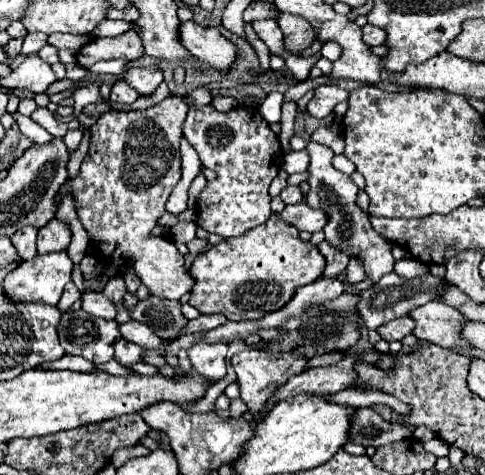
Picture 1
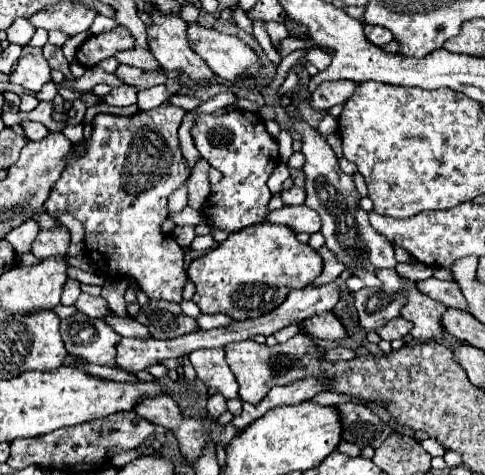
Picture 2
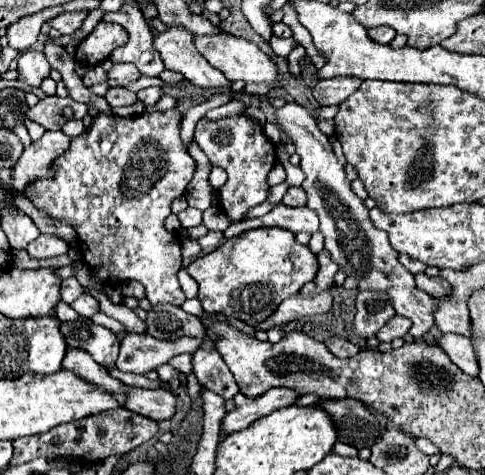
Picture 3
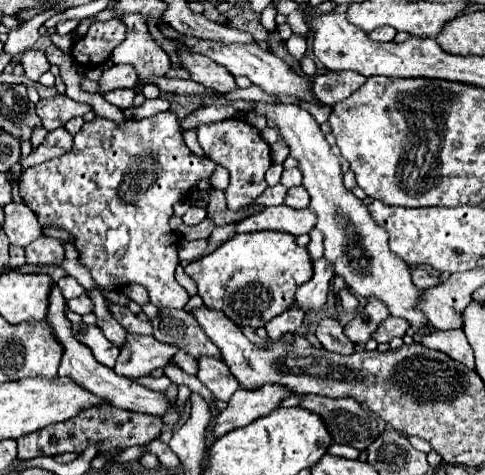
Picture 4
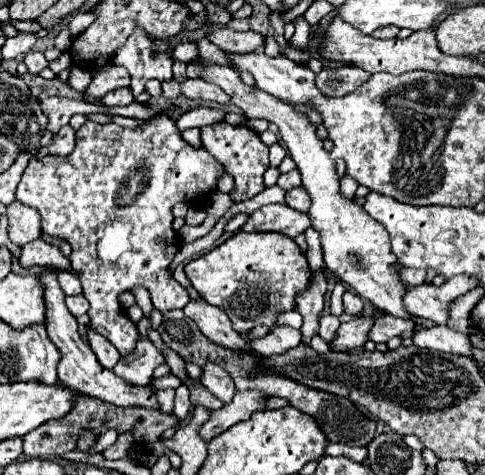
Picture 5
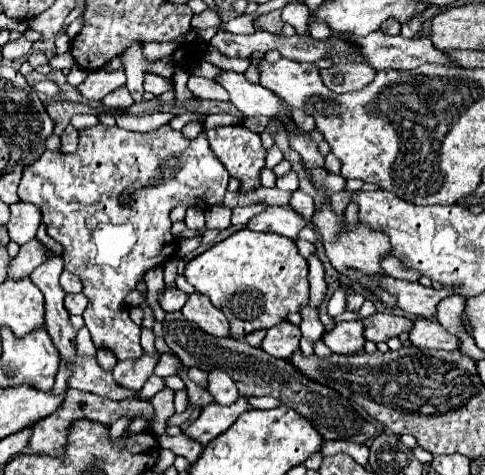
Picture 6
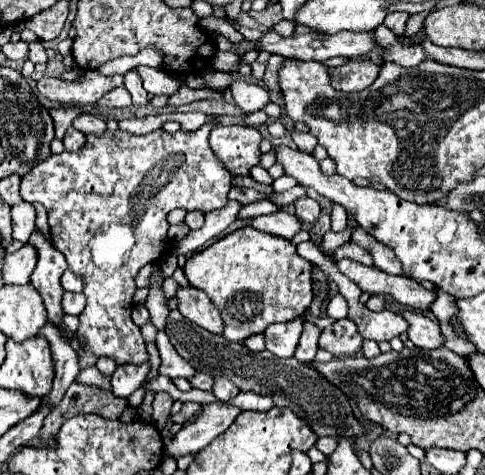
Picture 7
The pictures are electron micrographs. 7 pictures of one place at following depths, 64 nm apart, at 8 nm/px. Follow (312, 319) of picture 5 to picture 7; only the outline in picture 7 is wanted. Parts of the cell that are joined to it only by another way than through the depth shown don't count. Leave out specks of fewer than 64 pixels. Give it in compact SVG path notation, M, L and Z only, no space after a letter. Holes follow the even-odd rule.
M306 322L304 324L304 332L300 336L300 342L296 346L296 352L294 352L294 358L300 360L300 362L312 362L314 356L316 356L316 350L318 350L318 336L320 336L320 328L312 322Z

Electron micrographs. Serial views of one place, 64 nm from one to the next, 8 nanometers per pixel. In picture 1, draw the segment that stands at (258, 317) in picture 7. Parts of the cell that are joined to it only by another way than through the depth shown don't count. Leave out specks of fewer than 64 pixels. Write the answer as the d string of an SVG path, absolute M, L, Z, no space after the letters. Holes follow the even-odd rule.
M272 214L260 228L252 228L244 232L244 236L226 238L210 250L196 256L192 262L190 274L194 276L194 288L190 296L190 304L198 308L202 314L224 314L228 320L256 320L278 308L282 308L292 292L304 284L318 280L324 272L326 260L310 242L302 242L298 230L290 224L282 222L276 214Z

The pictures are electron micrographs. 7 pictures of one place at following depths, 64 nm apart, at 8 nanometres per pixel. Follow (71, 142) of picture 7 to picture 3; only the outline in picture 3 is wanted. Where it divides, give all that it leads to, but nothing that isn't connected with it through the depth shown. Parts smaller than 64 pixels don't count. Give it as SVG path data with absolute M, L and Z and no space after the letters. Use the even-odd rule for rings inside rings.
M46 132L38 142L32 142L30 148L26 148L12 168L12 186L16 190L24 190L24 186L34 178L46 178L48 176L48 164L54 162L54 158L62 156L70 146L70 138L62 132Z

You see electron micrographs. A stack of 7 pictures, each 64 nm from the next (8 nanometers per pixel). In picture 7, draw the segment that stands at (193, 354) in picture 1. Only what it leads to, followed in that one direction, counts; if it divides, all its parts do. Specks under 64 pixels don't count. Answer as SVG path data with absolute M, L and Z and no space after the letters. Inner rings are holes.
M218 376L214 378L214 396L220 400L220 402L228 402L230 398L234 398L240 390L224 376Z

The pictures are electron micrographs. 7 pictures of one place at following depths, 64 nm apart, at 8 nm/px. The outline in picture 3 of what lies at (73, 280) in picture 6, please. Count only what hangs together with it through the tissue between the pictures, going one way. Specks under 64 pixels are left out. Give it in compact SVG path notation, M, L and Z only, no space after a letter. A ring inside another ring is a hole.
M66 278L62 280L62 286L60 286L60 296L66 304L72 304L80 294L84 292L84 288L78 284L76 278Z

